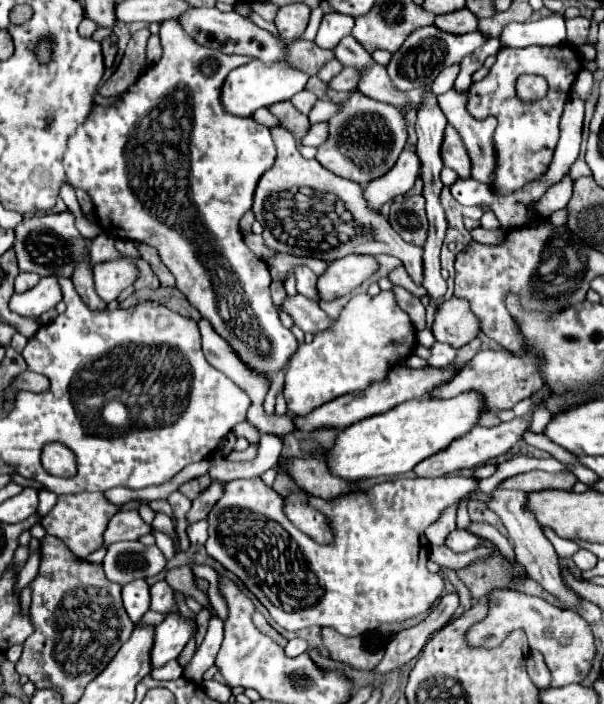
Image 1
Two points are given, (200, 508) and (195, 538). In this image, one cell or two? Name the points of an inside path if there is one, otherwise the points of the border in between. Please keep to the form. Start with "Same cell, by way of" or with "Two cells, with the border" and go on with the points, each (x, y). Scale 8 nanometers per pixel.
Two cells, with the border (187, 527), (190, 527), (194, 522), (199, 522), (200, 520), (207, 521)

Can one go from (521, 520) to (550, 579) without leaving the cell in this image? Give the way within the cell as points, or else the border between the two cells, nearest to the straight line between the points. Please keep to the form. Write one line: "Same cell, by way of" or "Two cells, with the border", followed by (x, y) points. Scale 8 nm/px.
Same cell, by way of (549, 578)

